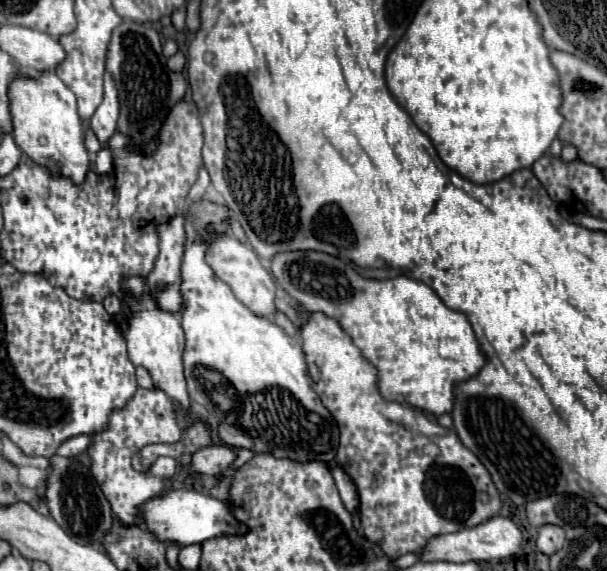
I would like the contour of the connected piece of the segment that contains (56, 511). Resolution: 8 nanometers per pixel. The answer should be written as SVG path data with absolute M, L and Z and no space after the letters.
M54 455L50 459L50 475L46 489L46 505L50 509L52 519L74 539L80 543L98 543L112 527L112 511L110 503L100 491L96 479L90 469L80 459L68 459Z

